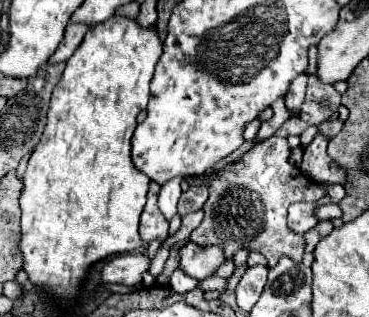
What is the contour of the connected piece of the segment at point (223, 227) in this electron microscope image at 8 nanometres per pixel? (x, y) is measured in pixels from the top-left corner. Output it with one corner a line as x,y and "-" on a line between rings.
269,137
253,145
237,163
227,163
219,173
203,177
185,177
189,185
209,187
209,199
203,205
205,219
191,233
191,241
201,247
219,245
225,259
231,261
239,249
259,251
267,257
267,267
273,269
277,261
287,255
295,263
303,257
303,235
295,235
287,227
287,207
297,201
319,201
327,193
327,185
307,179
291,161
291,149
285,137

